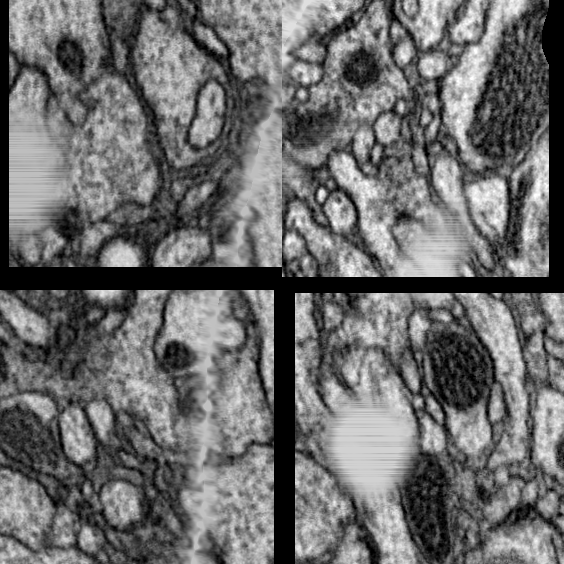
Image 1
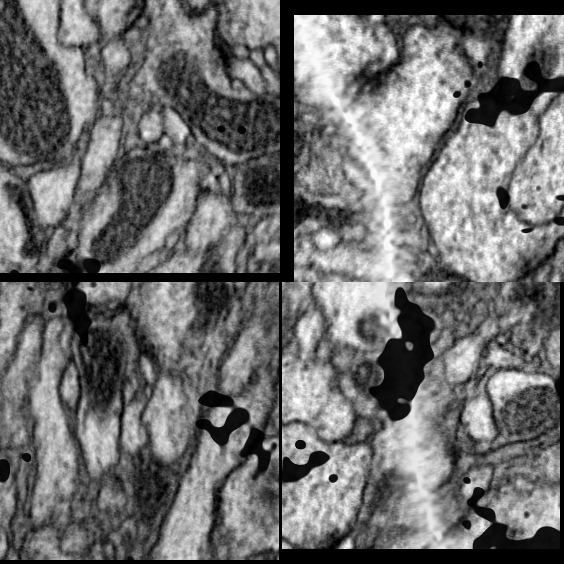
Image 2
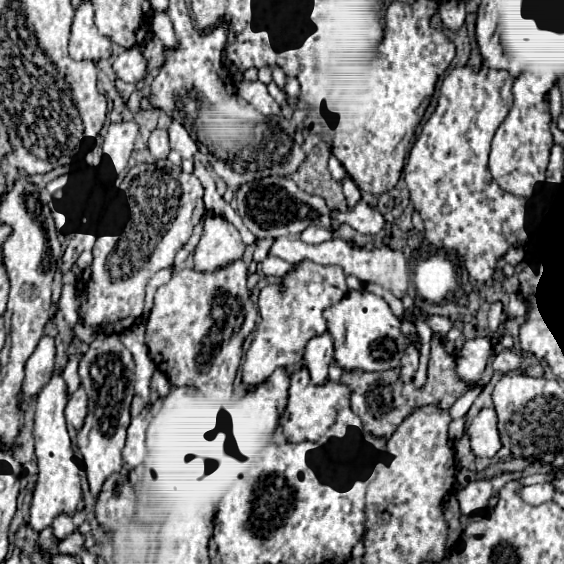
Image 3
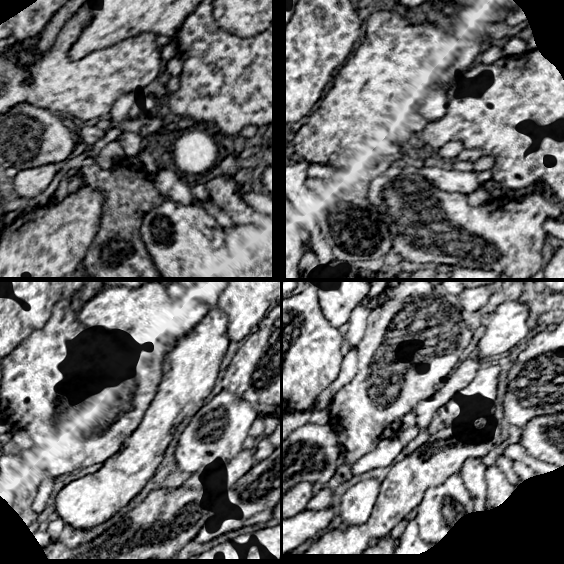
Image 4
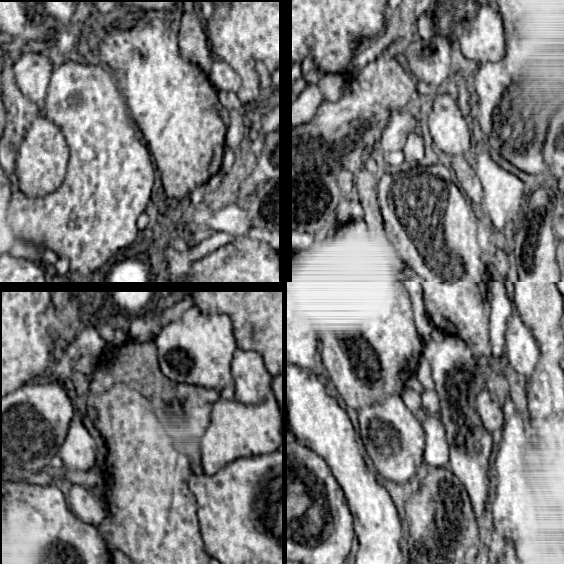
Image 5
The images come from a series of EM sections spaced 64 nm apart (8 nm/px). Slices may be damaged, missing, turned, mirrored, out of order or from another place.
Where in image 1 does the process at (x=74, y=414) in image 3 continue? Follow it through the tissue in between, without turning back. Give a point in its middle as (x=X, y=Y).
(x=497, y=408)

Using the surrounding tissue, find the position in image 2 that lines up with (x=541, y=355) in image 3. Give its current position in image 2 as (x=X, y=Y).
(x=533, y=352)

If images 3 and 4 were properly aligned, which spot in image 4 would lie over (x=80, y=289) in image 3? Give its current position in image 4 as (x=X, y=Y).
(x=389, y=437)

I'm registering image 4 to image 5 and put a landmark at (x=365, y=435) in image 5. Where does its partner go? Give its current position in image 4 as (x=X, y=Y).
(x=203, y=411)

